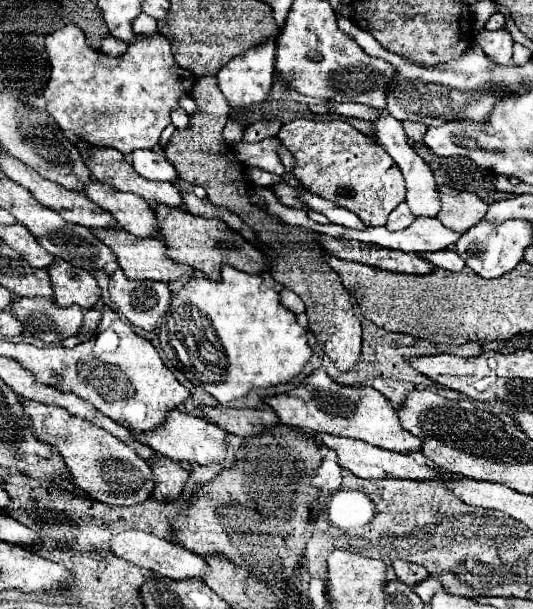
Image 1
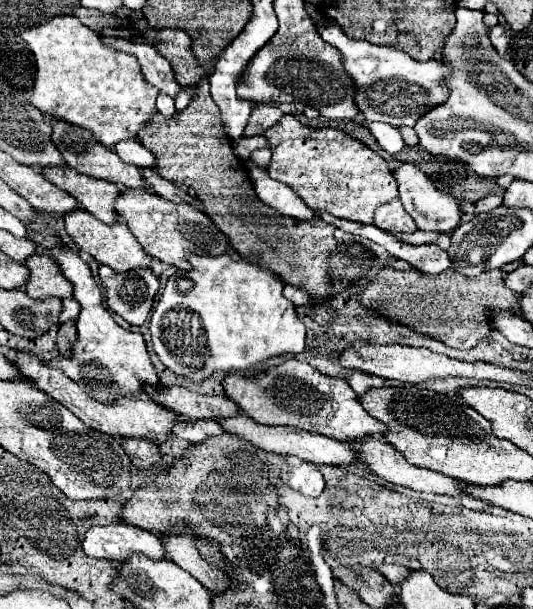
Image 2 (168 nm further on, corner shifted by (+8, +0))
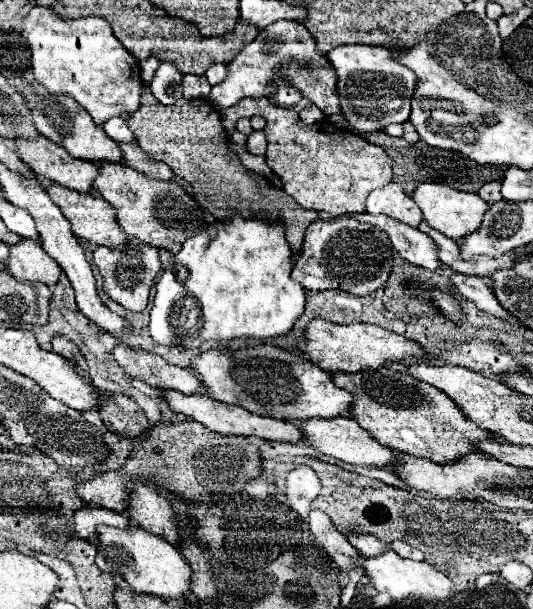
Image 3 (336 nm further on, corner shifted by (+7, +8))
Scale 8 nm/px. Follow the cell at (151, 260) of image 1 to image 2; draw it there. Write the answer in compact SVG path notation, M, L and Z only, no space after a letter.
M83 209L71 211L69 215L63 217L63 221L65 221L65 231L79 245L79 249L93 255L97 263L109 265L117 273L127 273L133 267L151 267L151 257L143 251L143 247L139 247L139 241L135 239L135 235L131 235L129 227L123 221L107 225Z

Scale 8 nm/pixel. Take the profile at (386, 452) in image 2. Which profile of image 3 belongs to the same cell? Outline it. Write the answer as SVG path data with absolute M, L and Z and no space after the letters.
M336 417L336 419L304 419L298 423L298 429L302 435L306 435L308 445L318 449L324 455L330 455L334 459L352 463L352 465L364 465L364 467L390 467L392 459L396 459L394 451L380 445L376 439L368 435L354 419L350 417Z

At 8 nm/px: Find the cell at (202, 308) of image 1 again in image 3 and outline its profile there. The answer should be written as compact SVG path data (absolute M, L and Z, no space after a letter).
M234 215L228 221L214 221L208 227L204 227L198 235L188 237L182 243L182 249L166 263L166 269L160 275L160 281L156 283L156 297L154 297L154 307L150 311L150 335L156 343L160 345L184 345L184 347L196 347L200 351L206 349L214 349L218 345L222 345L220 341L228 341L228 339L236 339L236 337L276 337L276 335L286 335L294 321L304 313L304 301L306 301L306 293L304 287L300 287L300 283L294 283L290 273L292 273L292 249L284 237L284 223L280 219L270 219L268 215L264 217L240 217Z

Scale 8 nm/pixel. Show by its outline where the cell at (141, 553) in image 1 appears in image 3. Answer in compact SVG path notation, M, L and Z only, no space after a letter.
M82 505L80 509L74 511L74 531L80 539L94 539L96 537L96 527L104 523L104 525L110 525L110 527L128 527L132 525L132 521L124 515L118 515L114 511L108 511L108 509L102 509L102 507L96 507L96 505Z

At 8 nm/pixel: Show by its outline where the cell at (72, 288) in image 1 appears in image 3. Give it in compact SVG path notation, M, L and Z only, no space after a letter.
M20 239L20 243L10 247L6 269L16 281L40 281L46 285L56 285L62 273L60 265L42 249L42 245L30 239Z

